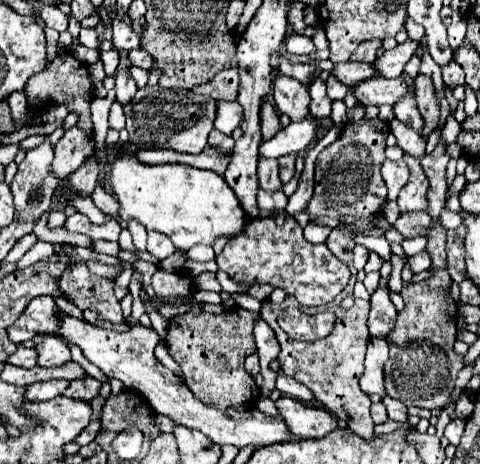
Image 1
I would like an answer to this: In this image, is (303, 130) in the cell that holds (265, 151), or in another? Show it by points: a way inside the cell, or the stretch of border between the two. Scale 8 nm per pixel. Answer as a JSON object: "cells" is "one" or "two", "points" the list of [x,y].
{"cells":"one","points":[[284,142]]}

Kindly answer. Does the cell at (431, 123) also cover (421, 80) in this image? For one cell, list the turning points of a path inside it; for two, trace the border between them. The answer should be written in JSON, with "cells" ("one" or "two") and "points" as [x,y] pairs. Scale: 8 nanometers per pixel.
{"cells":"one","points":[[432,117]]}

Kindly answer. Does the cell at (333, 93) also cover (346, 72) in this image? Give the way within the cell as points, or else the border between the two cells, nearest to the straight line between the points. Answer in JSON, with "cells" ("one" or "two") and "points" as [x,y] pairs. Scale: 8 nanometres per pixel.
{"cells":"two","points":[[331,74],[334,74],[340,81],[342,81],[344,85],[347,85],[350,89]]}

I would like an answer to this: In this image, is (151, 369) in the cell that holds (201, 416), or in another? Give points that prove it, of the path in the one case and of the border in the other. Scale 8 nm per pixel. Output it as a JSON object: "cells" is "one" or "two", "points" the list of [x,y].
{"cells":"one","points":[[194,409]]}

